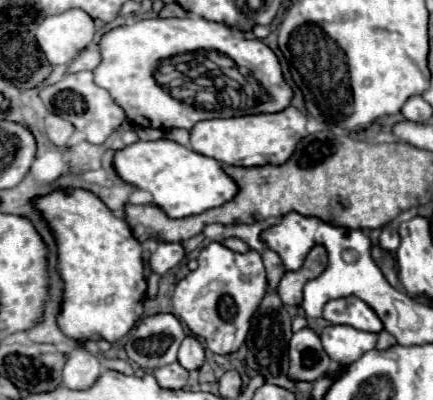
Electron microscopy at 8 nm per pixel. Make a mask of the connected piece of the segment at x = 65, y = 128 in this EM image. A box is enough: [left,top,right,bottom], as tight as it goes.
[45,114,75,148]

